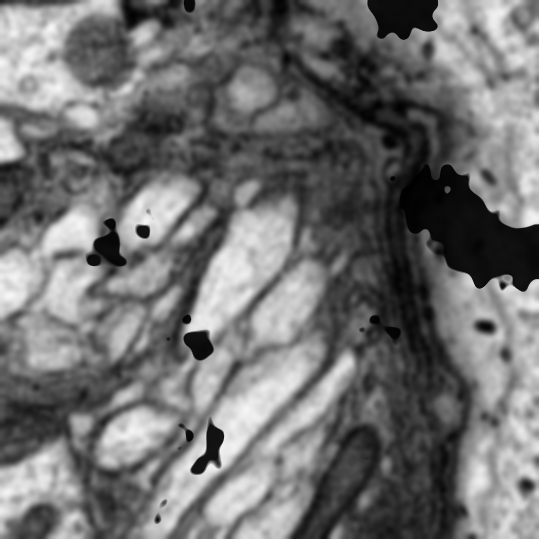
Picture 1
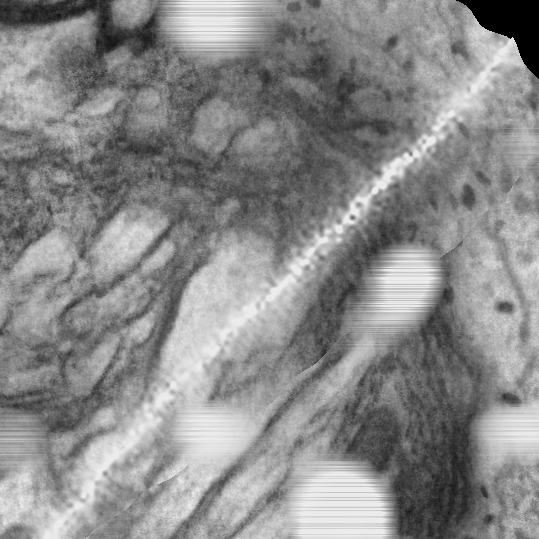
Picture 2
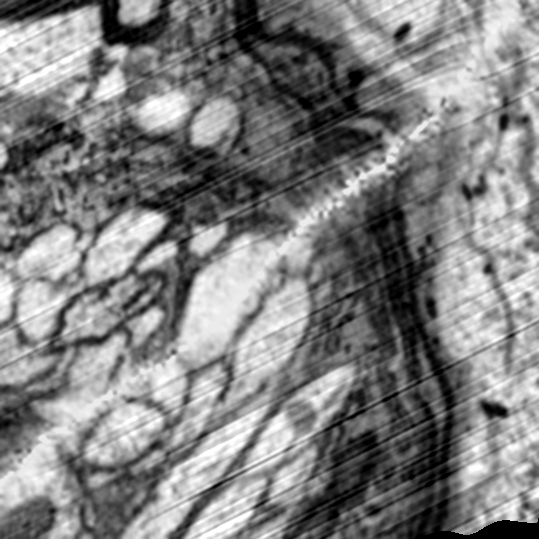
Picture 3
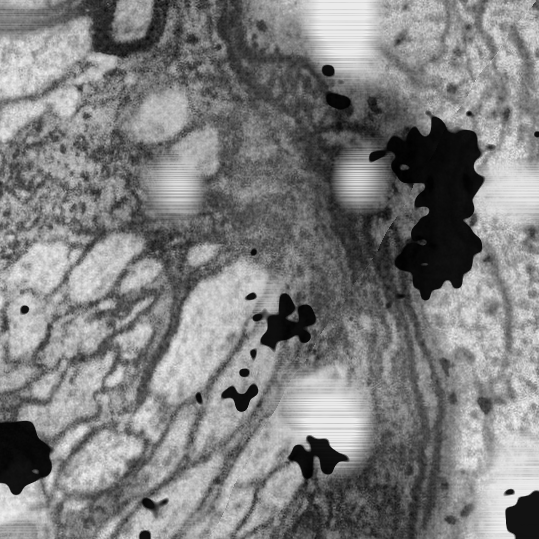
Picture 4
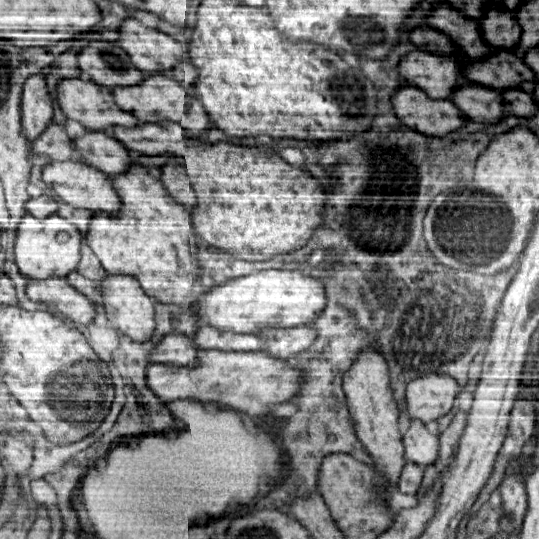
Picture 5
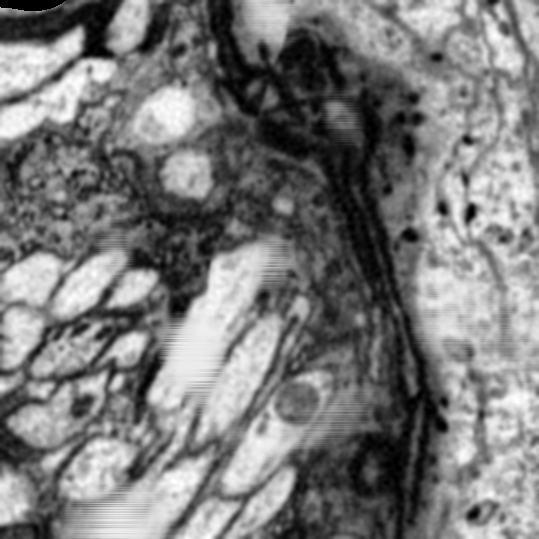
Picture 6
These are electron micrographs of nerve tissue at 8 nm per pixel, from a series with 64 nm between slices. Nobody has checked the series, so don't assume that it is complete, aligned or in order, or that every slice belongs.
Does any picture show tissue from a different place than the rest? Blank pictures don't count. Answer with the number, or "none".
5

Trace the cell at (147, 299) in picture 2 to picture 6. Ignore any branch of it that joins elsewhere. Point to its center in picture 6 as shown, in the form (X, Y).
(69, 351)

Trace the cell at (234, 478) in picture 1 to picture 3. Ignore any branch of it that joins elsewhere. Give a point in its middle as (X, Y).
(220, 522)

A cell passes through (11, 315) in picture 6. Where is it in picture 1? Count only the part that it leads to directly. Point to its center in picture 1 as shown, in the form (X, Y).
(68, 297)

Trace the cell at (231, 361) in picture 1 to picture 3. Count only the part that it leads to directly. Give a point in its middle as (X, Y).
(207, 388)

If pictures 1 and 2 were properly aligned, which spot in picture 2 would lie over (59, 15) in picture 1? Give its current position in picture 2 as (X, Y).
(39, 34)

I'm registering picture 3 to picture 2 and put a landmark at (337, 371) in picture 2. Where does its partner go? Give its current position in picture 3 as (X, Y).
(325, 383)

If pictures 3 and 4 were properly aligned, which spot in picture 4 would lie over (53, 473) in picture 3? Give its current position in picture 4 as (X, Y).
(38, 495)

